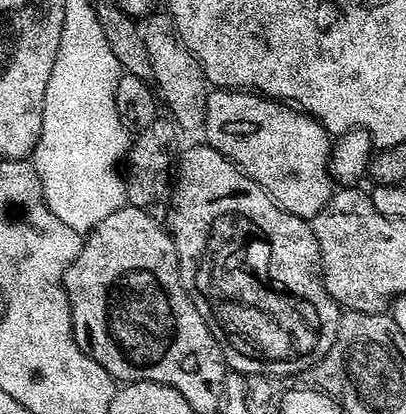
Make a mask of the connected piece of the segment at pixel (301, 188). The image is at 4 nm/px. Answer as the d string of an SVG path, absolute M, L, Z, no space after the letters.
M213 90L207 98L204 143L240 168L280 208L312 221L335 191L329 174L330 133L308 112L252 90Z

